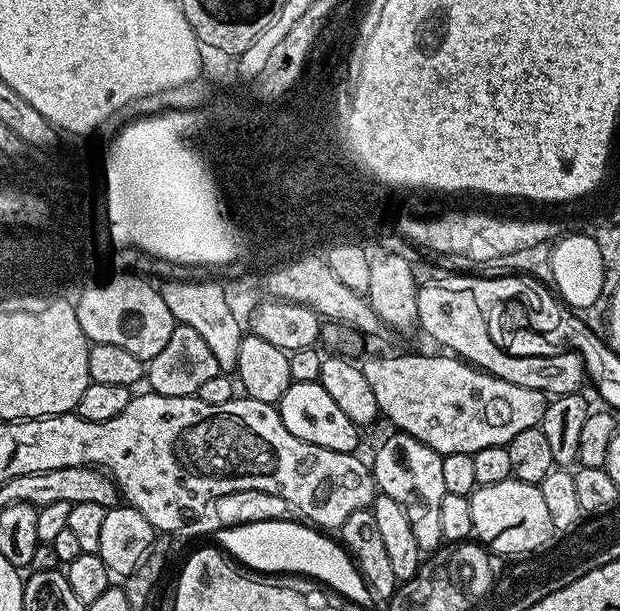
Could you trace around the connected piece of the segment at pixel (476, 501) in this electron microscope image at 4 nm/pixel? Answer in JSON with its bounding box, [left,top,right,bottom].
[469,476,557,556]

